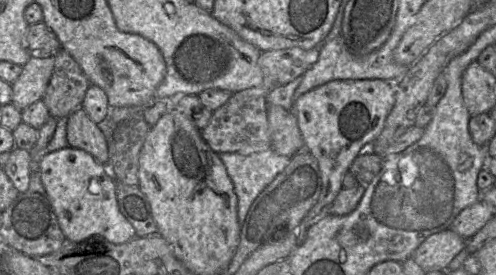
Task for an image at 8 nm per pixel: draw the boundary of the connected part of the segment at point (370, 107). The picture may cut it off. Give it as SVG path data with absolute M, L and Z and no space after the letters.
M381 79L333 80L316 87L292 102L291 112L294 113L299 130L302 134L305 149L318 162L322 187L316 204L308 211L297 230L297 244L302 243L309 228L328 213L328 208L340 192L342 179L349 167L361 152L368 150L371 143L384 128L385 121L395 104L395 87L393 83Z

